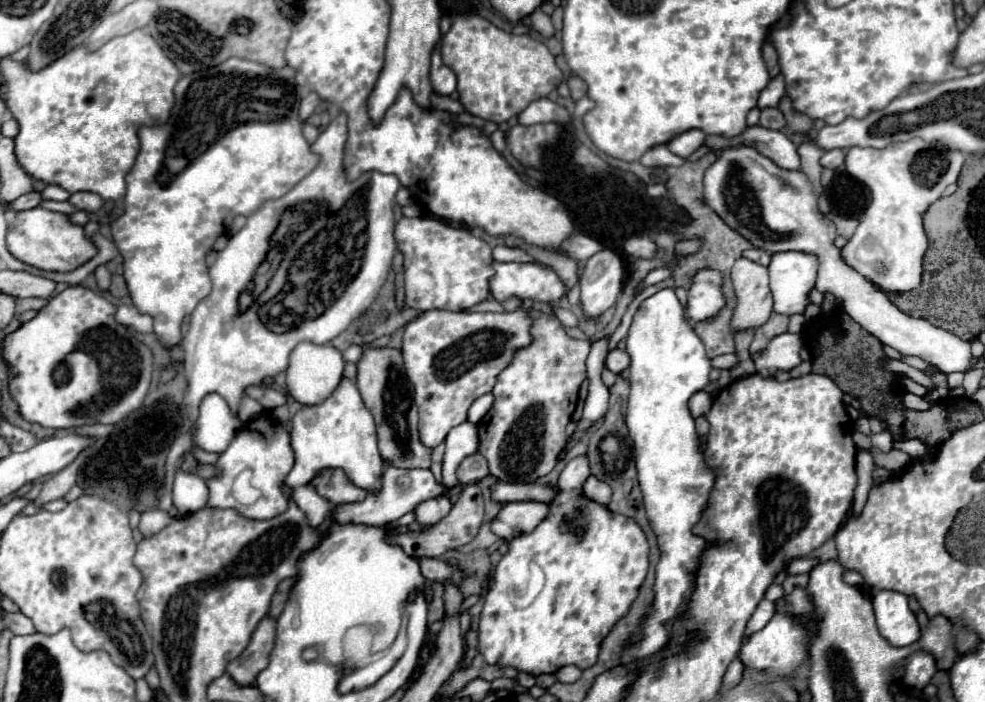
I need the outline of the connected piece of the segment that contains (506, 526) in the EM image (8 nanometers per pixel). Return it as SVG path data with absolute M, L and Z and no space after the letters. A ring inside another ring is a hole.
M508 502L492 518L490 528L496 536L510 540L520 532L532 532L544 514L548 514L548 506L542 502Z

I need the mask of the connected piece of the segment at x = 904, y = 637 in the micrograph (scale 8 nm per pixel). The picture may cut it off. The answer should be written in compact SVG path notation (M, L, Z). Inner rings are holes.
M880 590L872 598L876 626L892 646L910 646L920 638L920 626L904 594Z

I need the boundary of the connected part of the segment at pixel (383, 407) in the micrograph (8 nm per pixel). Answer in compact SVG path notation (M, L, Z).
M366 348L362 360L358 362L356 386L362 394L364 406L374 416L382 460L398 468L430 468L430 448L426 448L418 438L418 408L414 402L412 384L402 366L400 350Z

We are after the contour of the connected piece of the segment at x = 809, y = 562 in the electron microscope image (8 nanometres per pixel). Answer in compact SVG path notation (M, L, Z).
M798 558L798 560L788 562L786 568L790 574L806 574L806 572L814 570L818 564L822 564L822 560L818 560L818 558Z

